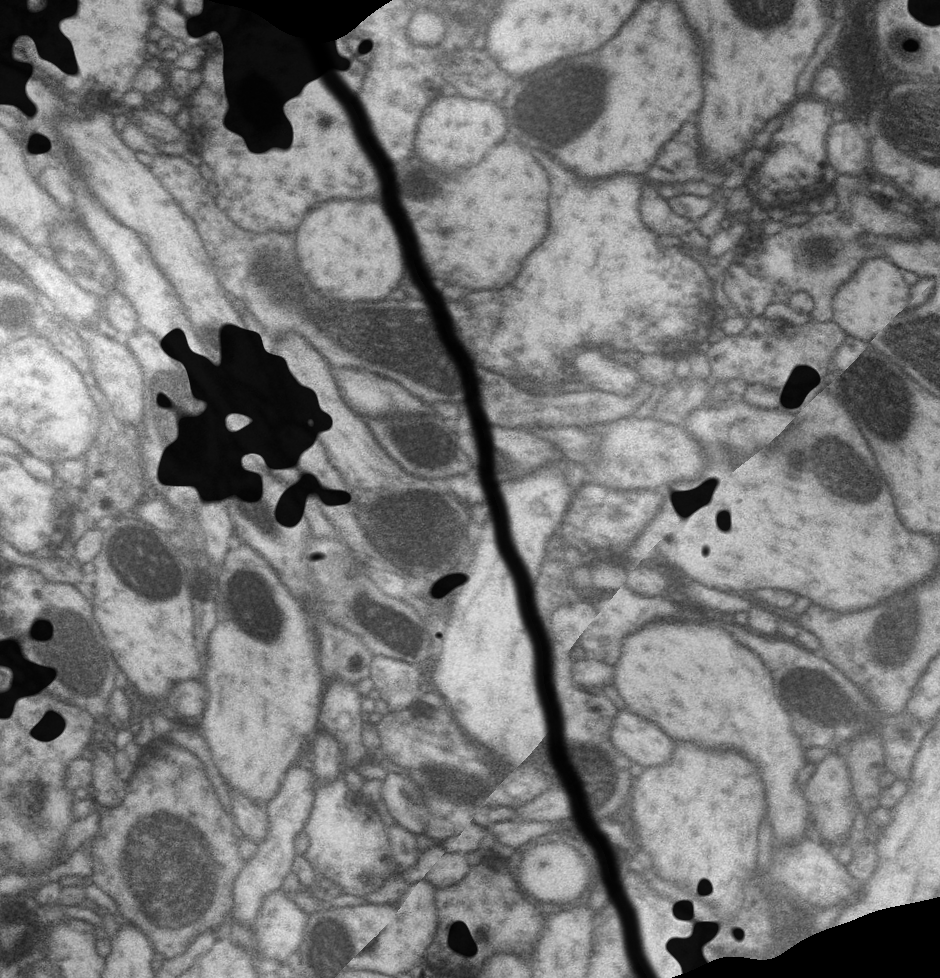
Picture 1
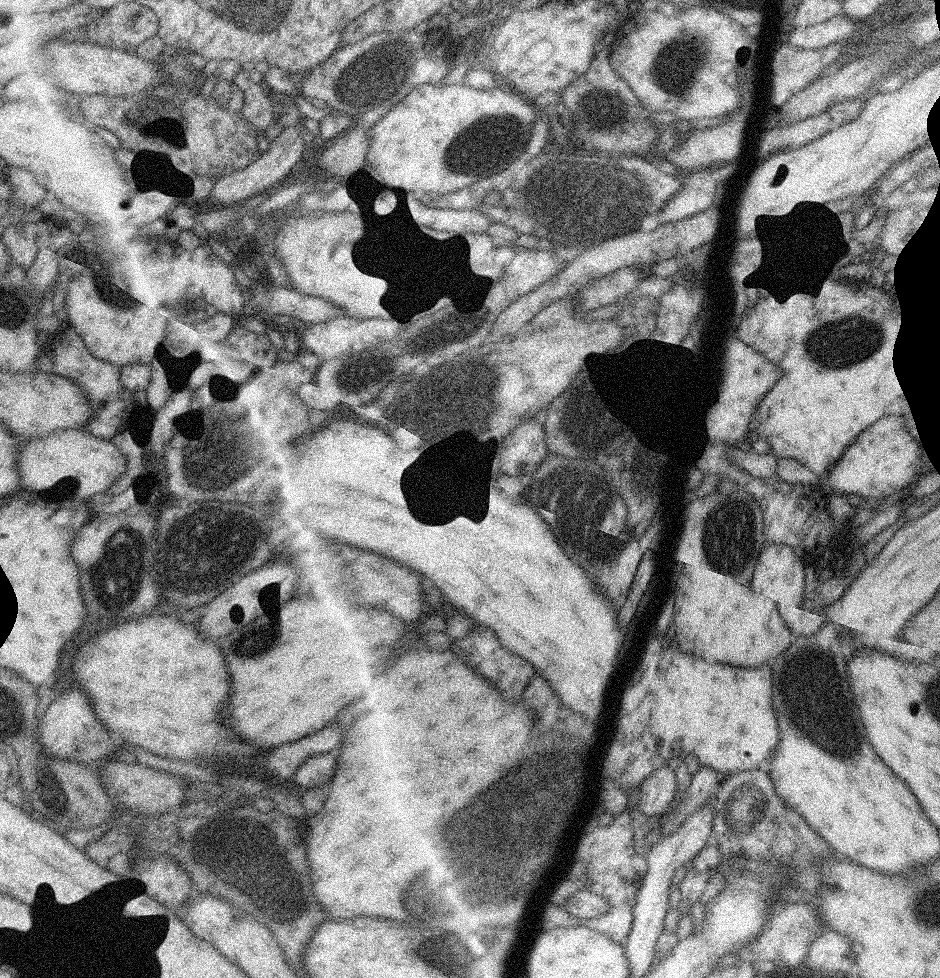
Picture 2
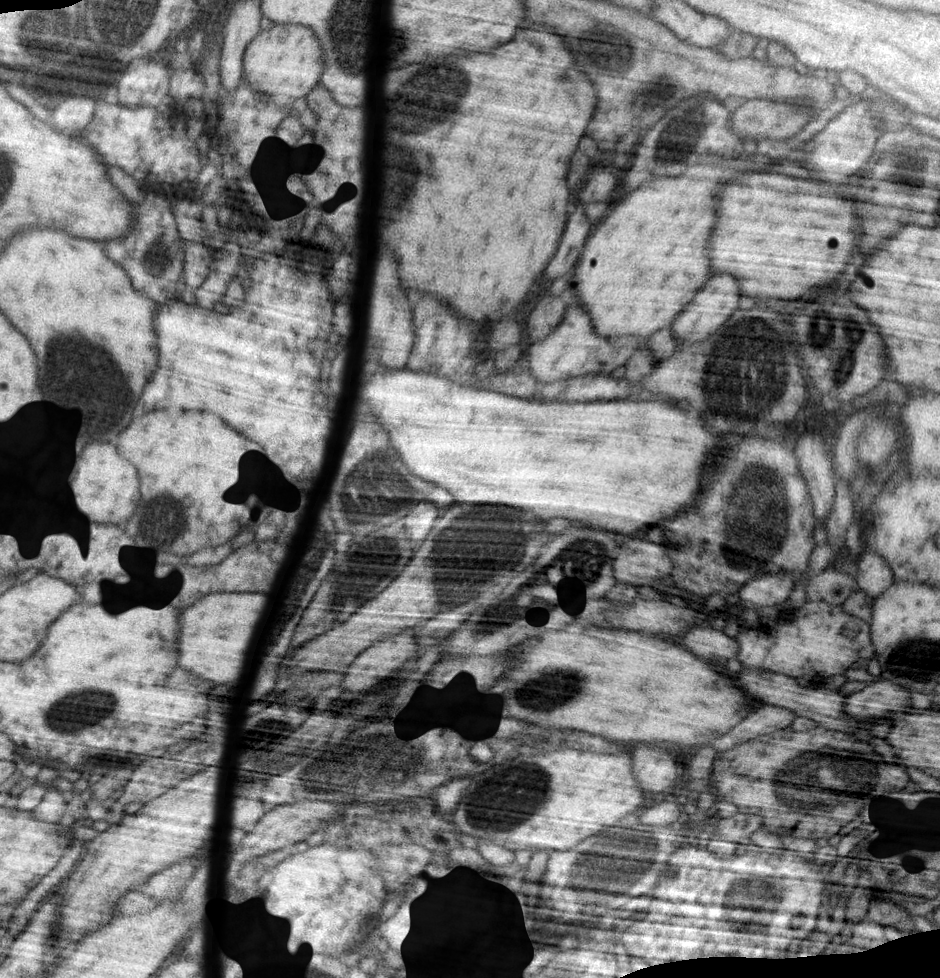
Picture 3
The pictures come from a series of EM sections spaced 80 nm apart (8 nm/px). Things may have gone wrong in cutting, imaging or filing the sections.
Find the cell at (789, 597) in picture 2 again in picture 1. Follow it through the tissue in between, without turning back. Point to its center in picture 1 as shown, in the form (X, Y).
(456, 132)

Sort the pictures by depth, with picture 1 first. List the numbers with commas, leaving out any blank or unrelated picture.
1, 3, 2

